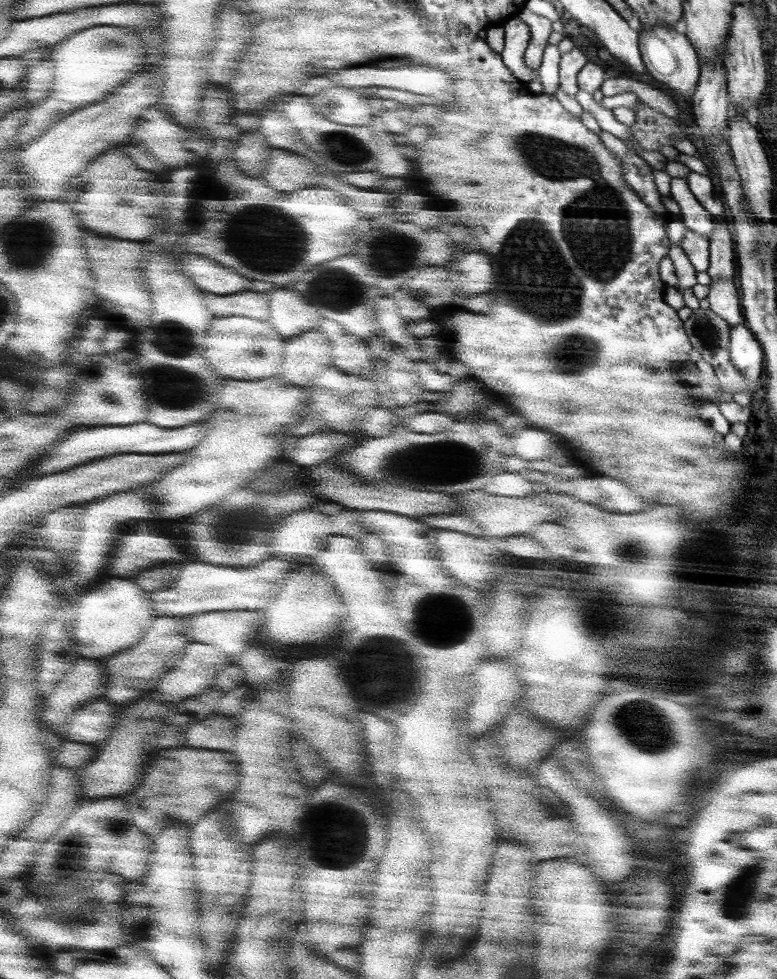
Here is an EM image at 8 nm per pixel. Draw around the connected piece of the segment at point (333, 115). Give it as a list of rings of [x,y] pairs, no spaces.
[[[334,86],[332,90],[324,90],[324,94],[308,96],[308,100],[326,120],[348,126],[368,125],[375,113],[364,104],[364,98],[350,88]]]

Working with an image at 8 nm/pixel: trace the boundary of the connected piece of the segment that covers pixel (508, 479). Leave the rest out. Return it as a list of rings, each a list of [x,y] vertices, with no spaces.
[[[506,471],[492,476],[490,484],[482,488],[484,492],[506,497],[526,497],[537,494],[536,492],[546,492],[546,490],[548,490],[546,484],[536,482],[536,486],[532,486],[532,482],[524,480],[520,474],[510,474]]]

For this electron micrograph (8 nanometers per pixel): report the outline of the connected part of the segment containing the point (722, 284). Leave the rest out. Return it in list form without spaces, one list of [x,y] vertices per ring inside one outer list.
[[[711,280],[709,287],[710,290],[707,294],[707,300],[710,303],[709,309],[730,324],[744,322],[744,318],[740,314],[738,290],[733,281]]]

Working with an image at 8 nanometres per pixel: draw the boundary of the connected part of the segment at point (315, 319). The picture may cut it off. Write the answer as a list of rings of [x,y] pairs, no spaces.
[[[272,290],[267,321],[284,337],[298,336],[322,322],[318,306],[295,290]]]

